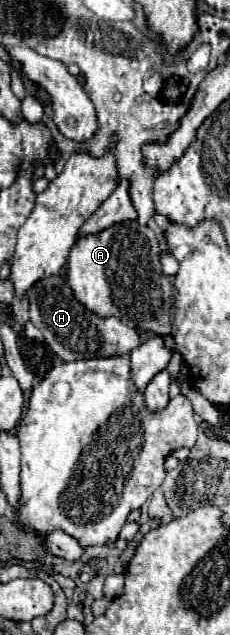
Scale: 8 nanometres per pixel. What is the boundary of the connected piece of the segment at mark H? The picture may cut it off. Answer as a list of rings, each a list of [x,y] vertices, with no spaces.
[[[52,276],[34,284],[28,292],[30,300],[30,322],[38,326],[52,350],[66,362],[86,358],[108,358],[130,354],[140,346],[140,336],[134,328],[124,326],[118,318],[100,318],[86,310],[72,294],[66,278]]]

